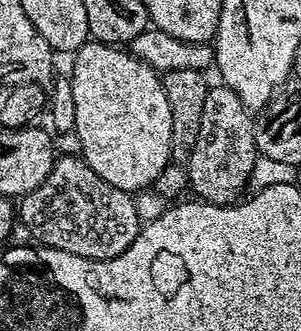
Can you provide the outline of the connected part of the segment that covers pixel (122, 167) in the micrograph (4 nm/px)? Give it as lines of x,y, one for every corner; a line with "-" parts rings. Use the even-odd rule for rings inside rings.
86,41
85,44
75,52
75,59
77,59
77,64
73,67
73,73
71,72
75,99
74,132
75,137
81,142
79,151
85,160
85,164
91,169
95,169
95,173
99,173
99,177
103,177
103,181
107,181
111,185
115,185
124,191
140,193
152,188
155,177
159,177
159,173
163,173
165,166
171,162
169,153
171,149
171,105
167,105
167,93
161,84
162,76
149,68
149,66
141,59
138,59
136,55
117,45
106,45
96,41

